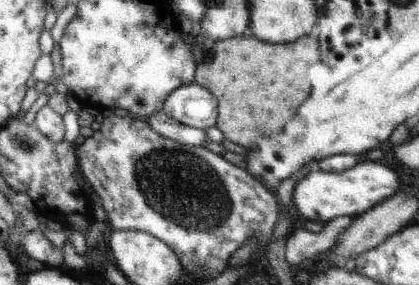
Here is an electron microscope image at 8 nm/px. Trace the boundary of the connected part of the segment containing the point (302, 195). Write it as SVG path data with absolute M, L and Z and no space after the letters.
M363 162L351 170L339 173L313 170L295 185L292 203L299 216L304 216L312 227L340 216L358 216L371 207L392 197L401 188L399 176L391 168L379 162Z

